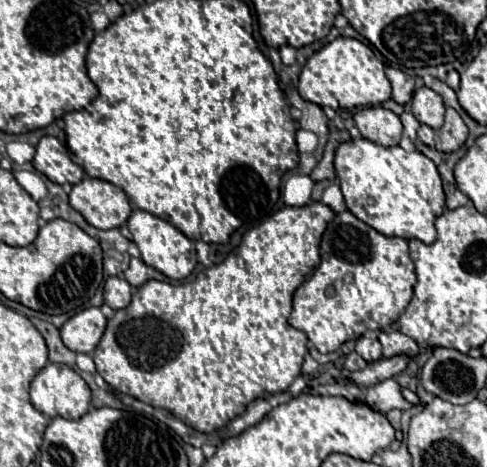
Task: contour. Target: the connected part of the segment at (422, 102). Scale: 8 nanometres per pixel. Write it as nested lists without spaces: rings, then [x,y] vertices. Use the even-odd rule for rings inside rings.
[[[428,87],[416,89],[414,97],[412,97],[412,115],[424,125],[428,125],[432,129],[440,129],[442,121],[444,121],[442,97]]]

